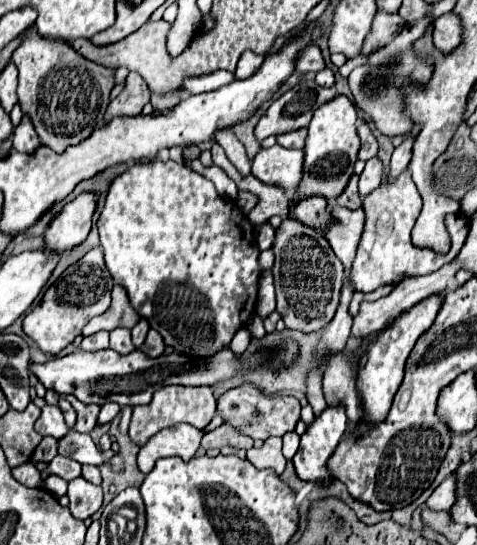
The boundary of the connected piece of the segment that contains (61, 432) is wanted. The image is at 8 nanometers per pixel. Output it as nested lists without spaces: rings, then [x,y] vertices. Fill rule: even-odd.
[[[58,405],[42,407],[42,413],[40,413],[38,421],[36,421],[36,431],[40,435],[52,435],[56,439],[60,439],[60,437],[64,437],[68,433],[66,423],[62,419],[62,411],[60,411]]]

